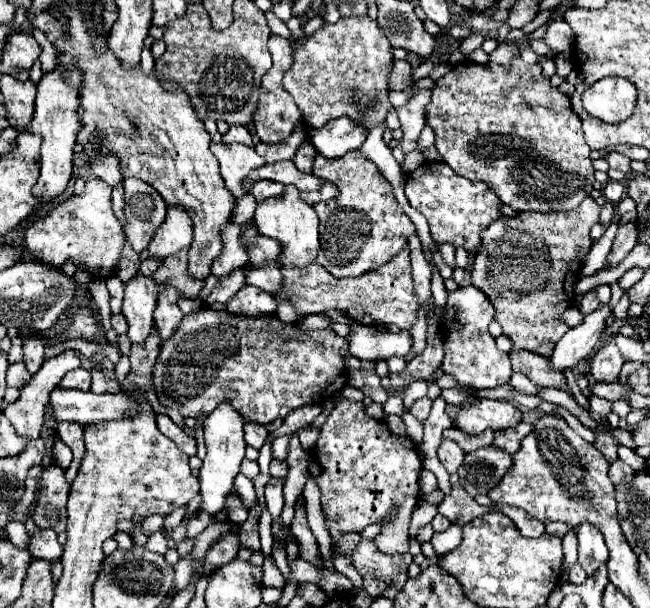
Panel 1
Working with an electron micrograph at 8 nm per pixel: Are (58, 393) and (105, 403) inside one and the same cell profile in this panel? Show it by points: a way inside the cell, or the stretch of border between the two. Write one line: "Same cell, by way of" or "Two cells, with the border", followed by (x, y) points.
Same cell, by way of (80, 399)

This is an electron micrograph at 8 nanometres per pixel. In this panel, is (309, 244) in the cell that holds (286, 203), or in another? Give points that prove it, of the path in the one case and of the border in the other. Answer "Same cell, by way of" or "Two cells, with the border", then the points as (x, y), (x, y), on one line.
Same cell, by way of (299, 223)

